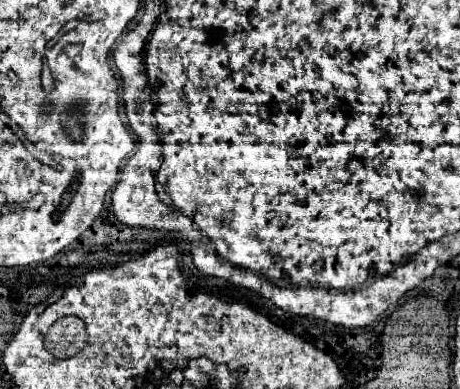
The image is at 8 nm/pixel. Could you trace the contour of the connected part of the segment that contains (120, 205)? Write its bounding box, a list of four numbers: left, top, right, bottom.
[112,167,174,231]

